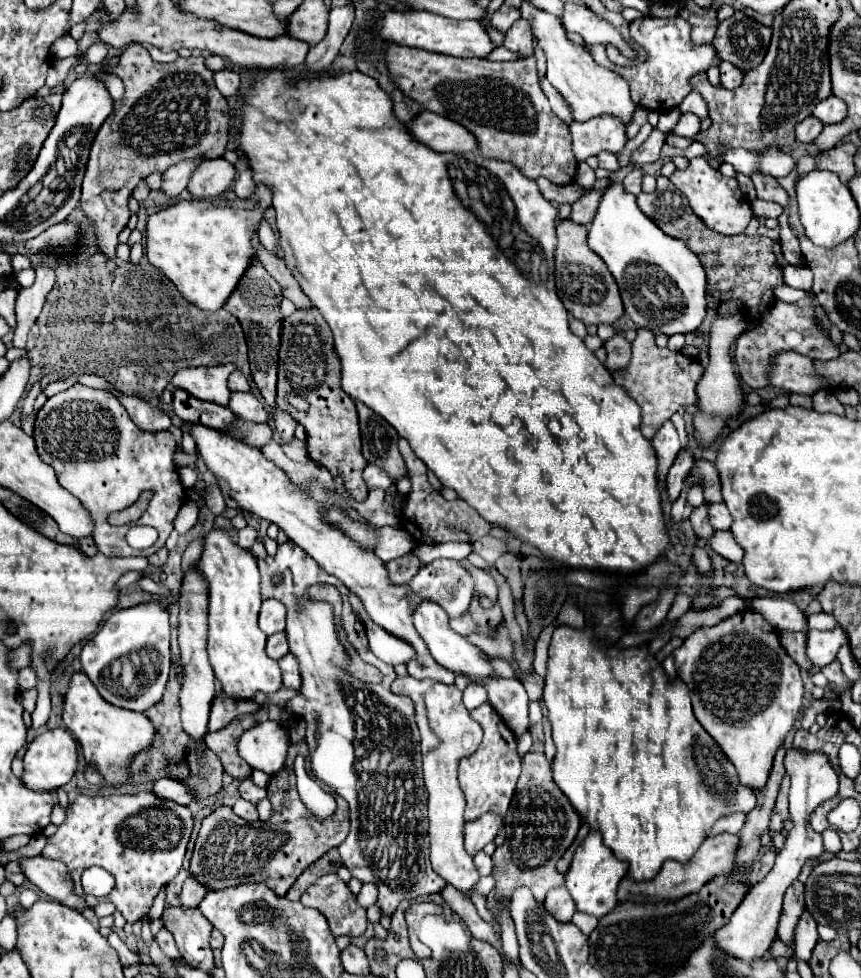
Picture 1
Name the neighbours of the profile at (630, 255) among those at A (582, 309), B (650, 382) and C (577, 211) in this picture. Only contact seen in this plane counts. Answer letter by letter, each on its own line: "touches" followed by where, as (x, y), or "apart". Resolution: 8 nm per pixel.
A: touches (606, 267)
B: touches (648, 329)
C: touches (596, 207)

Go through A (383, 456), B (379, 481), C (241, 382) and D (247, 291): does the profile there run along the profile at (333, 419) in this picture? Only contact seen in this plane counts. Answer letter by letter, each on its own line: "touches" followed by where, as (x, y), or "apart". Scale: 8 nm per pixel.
A: touches (359, 433)
B: touches (363, 479)
C: apart
D: touches (278, 349)

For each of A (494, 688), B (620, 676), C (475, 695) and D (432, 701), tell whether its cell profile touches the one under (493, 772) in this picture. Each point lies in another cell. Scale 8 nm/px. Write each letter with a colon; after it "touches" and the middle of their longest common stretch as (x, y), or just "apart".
A: touches (502, 718)
B: apart
C: touches (479, 705)
D: touches (466, 756)

